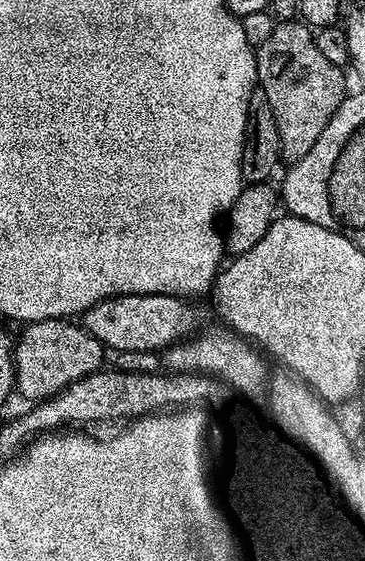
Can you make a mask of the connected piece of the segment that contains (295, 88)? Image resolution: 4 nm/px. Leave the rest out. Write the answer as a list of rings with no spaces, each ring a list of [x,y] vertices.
[[[282,21],[274,26],[268,41],[256,48],[258,86],[264,89],[268,105],[272,105],[276,129],[280,129],[282,159],[287,164],[308,157],[348,94],[343,68],[332,65],[320,54],[314,36],[315,32],[301,21]]]

